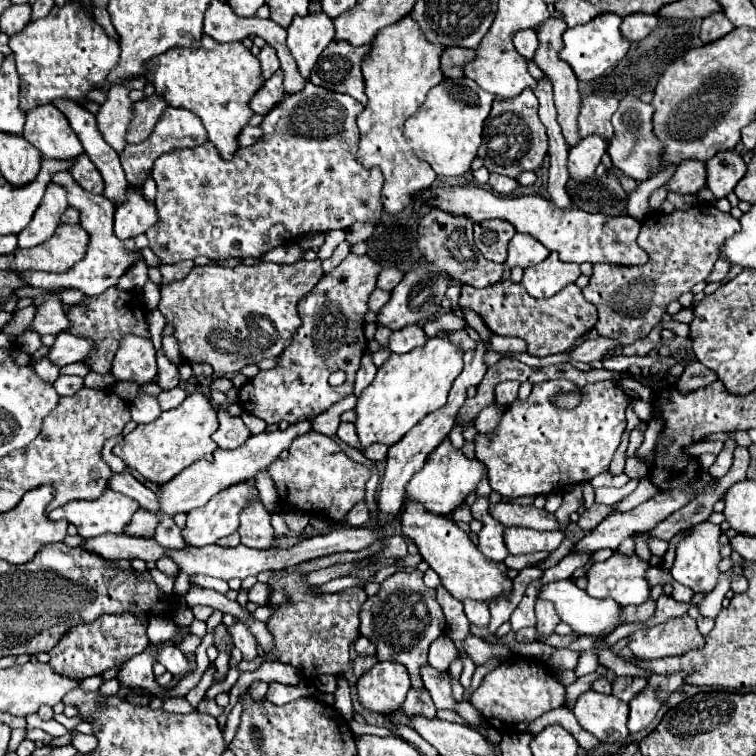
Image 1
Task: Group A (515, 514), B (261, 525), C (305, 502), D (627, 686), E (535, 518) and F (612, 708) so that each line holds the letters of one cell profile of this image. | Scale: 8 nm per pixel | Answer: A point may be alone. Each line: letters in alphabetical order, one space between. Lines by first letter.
A E
B
C
D
F

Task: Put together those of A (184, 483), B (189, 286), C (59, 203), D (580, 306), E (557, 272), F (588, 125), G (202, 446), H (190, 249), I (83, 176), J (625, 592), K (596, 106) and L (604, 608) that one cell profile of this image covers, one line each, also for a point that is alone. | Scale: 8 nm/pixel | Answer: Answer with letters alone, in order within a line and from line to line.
A
B
C
D
E
F K
G
H
I
J
L

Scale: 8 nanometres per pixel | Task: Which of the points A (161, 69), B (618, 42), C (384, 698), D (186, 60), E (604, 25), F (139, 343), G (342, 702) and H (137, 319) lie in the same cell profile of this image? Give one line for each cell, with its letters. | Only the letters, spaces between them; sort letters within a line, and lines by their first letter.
A D
B E
C
F
G
H

